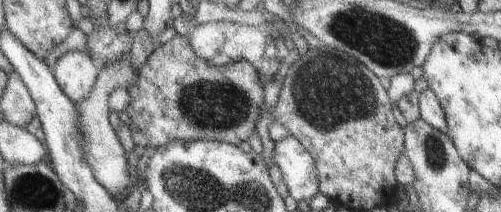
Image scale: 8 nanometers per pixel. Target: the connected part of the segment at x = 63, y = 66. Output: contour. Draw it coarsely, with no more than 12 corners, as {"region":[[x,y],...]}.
{"region":[[77,50],[54,61],[52,75],[70,101],[90,93],[98,73]]}

